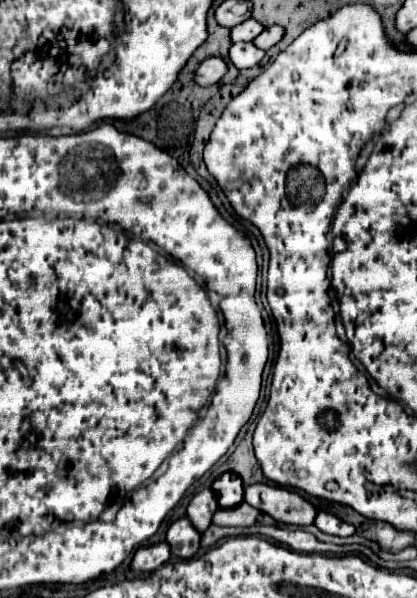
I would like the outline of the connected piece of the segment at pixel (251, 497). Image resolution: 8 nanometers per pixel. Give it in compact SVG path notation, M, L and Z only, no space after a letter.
M250 485L244 491L244 501L280 523L312 525L316 517L316 509L304 497L300 497L296 491L278 485Z

